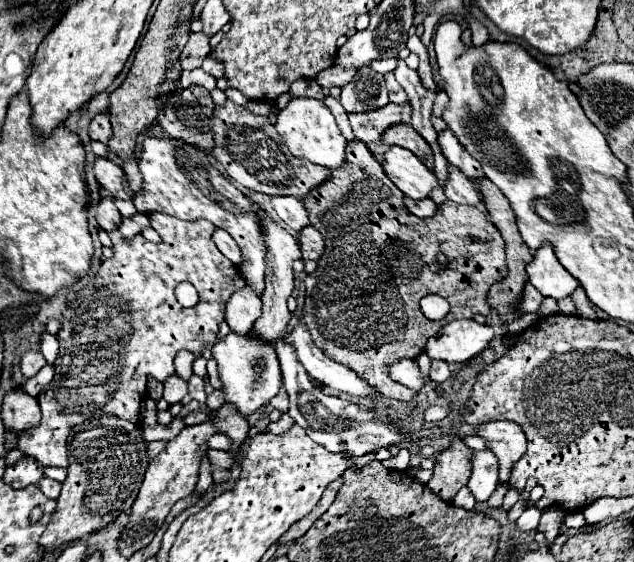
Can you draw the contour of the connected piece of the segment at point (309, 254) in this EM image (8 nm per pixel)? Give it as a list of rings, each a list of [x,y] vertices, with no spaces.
[[[306,226],[300,236],[300,246],[302,246],[302,258],[304,260],[320,260],[324,252],[324,238],[314,226]]]

